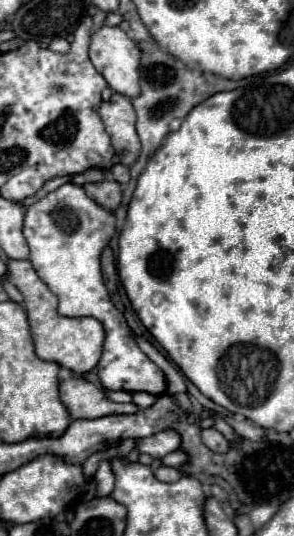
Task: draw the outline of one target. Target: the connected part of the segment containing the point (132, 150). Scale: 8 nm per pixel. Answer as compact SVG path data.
M113 93L109 101L101 101L97 113L111 137L115 153L121 157L121 163L127 167L135 163L141 143L135 131L135 109L131 105L131 99L121 93Z

